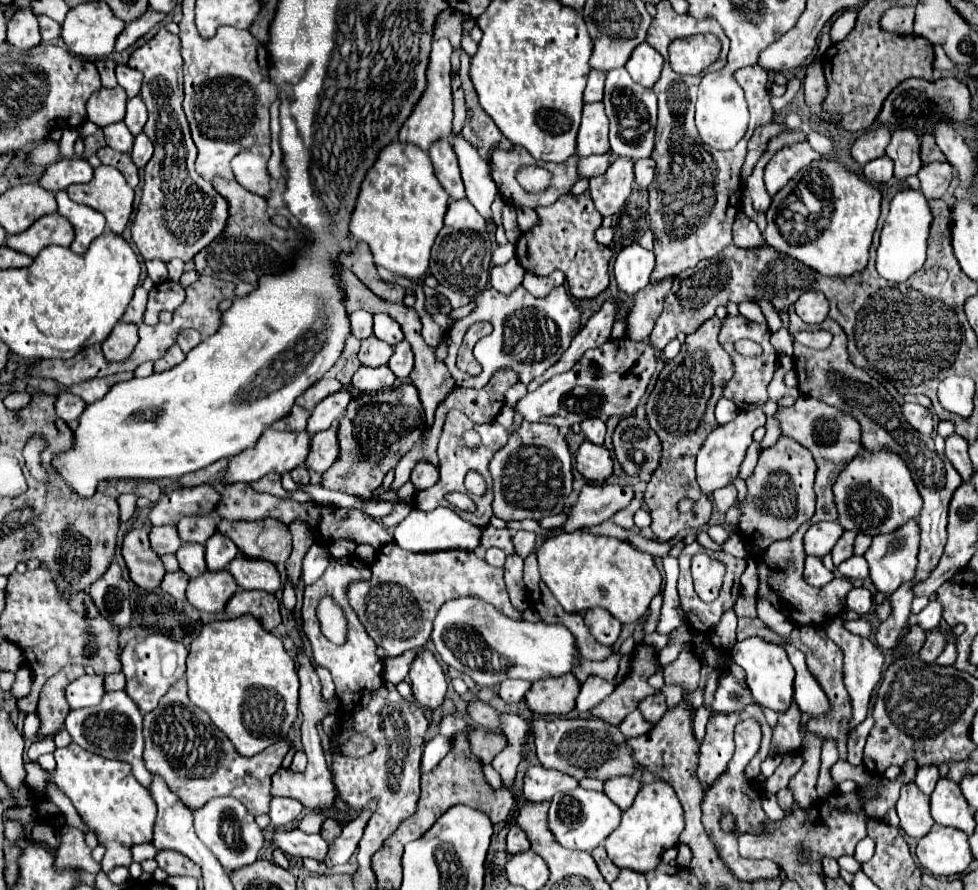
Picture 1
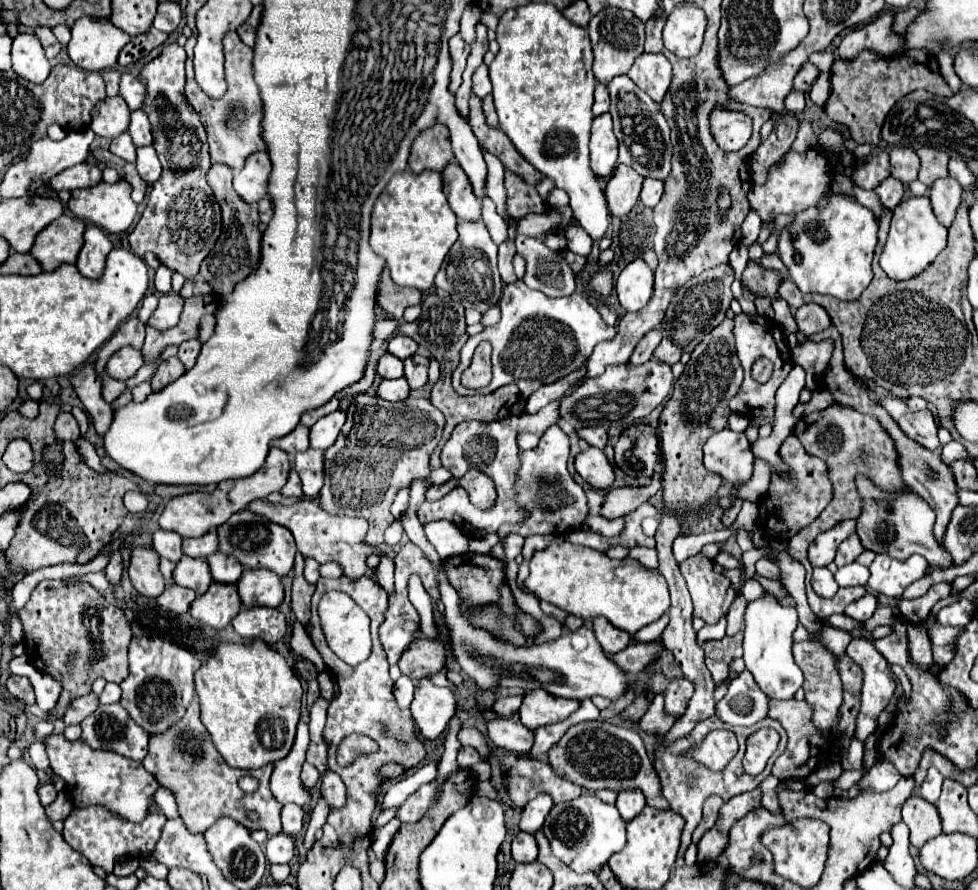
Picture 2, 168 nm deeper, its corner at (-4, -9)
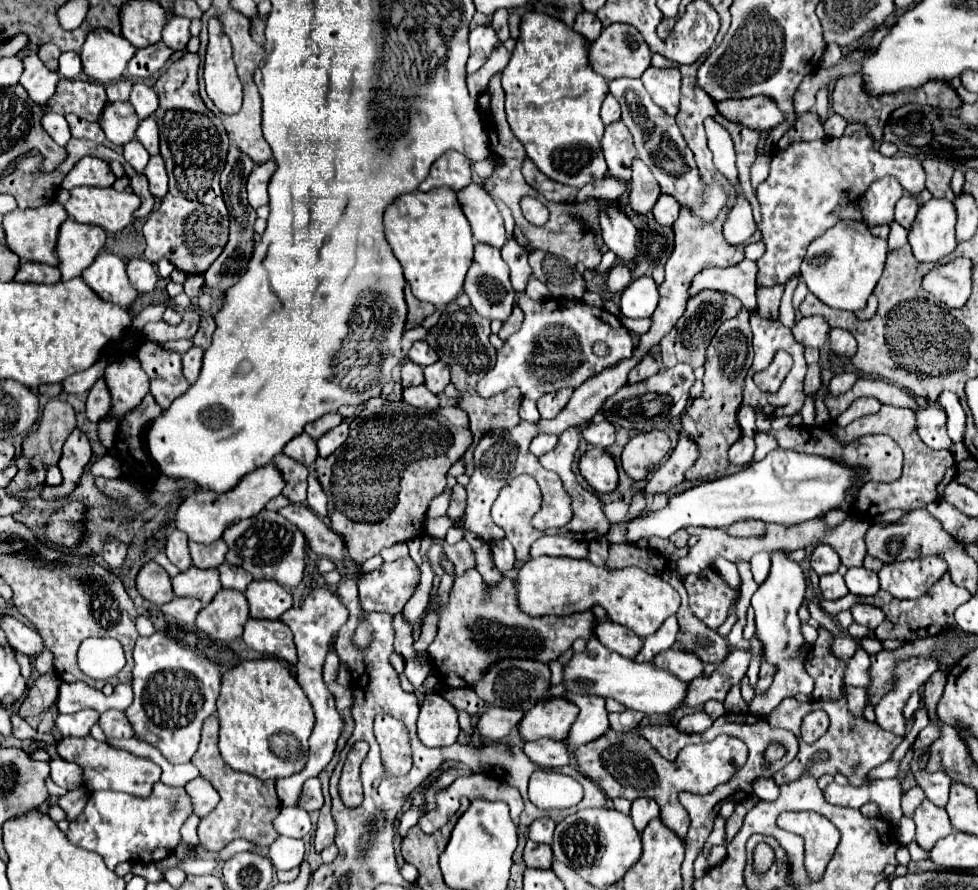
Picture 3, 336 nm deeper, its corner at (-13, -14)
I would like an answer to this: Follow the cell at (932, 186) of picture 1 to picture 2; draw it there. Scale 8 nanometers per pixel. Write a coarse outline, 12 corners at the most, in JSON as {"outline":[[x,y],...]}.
{"outline":[[952,177],[932,183],[934,215],[950,227],[962,187]]}

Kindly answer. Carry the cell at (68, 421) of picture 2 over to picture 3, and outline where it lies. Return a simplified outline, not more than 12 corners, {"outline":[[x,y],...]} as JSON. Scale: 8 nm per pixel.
{"outline":[[75,430],[59,460],[63,482],[47,486],[45,500],[73,494],[91,460],[89,440]]}

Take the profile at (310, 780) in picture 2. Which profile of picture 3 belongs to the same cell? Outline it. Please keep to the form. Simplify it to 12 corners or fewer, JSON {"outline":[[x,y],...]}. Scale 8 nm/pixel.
{"outline":[[321,782],[303,784],[297,806],[309,814],[323,806]]}

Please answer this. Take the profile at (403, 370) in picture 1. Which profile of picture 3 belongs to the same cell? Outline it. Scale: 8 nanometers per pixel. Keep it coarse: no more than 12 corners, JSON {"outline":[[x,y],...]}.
{"outline":[[435,362],[423,368],[425,386],[441,394],[451,382],[447,364]]}

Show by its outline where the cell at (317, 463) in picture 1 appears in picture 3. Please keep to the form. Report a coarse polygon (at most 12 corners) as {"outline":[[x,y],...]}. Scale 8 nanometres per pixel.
{"outline":[[309,474],[307,506],[327,516],[327,496],[315,474]]}

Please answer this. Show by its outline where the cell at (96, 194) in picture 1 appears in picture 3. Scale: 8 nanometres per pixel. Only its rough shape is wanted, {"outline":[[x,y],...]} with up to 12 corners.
{"outline":[[115,188],[69,190],[67,214],[119,232],[141,200]]}

